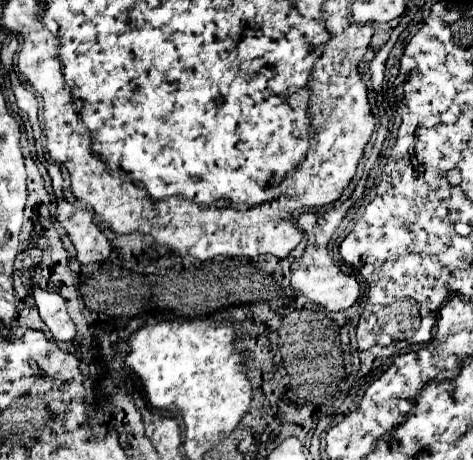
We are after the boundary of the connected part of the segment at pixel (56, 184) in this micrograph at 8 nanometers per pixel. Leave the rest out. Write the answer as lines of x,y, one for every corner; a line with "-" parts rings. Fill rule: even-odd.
47,164
47,172
51,174
51,180
53,180
53,192
55,192
55,196
63,196
61,194
61,186
63,186
63,178
61,178
61,172
59,172
59,168
57,166
53,166
53,164

